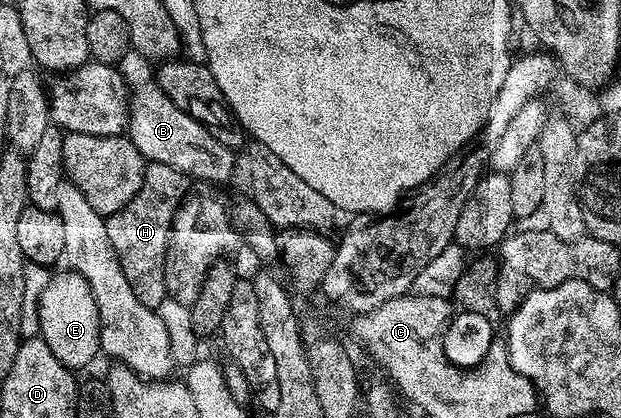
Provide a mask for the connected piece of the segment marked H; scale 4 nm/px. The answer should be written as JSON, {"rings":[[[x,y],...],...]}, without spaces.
{"rings":[[[147,162],[144,180],[140,184],[140,192],[120,208],[120,212],[106,218],[108,240],[112,240],[112,248],[120,260],[120,268],[127,278],[136,300],[144,304],[144,308],[152,311],[159,309],[161,302],[167,301],[164,288],[164,260],[170,239],[172,220],[176,216],[178,206],[188,193],[187,175],[176,168],[159,162]]]}

